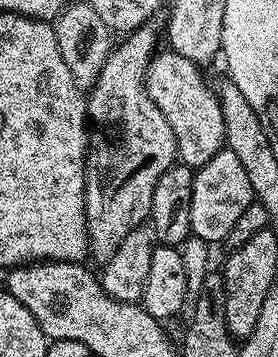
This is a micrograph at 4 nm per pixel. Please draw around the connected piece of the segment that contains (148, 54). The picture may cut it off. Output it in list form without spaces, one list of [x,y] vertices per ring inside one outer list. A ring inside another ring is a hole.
[[[146,23],[134,29],[132,33],[124,34],[112,46],[109,57],[106,59],[106,63],[103,64],[102,71],[99,72],[97,82],[94,83],[92,89],[88,90],[87,93],[85,112],[92,128],[94,125],[101,132],[98,137],[95,137],[95,135],[89,137],[89,147],[85,154],[85,218],[87,219],[87,235],[89,236],[88,256],[90,258],[94,257],[97,263],[103,263],[107,259],[111,259],[111,255],[115,255],[115,247],[119,247],[119,243],[123,243],[123,239],[126,239],[127,235],[140,230],[149,221],[151,199],[155,195],[155,183],[159,183],[159,178],[163,176],[163,171],[167,171],[167,167],[171,167],[178,160],[175,131],[171,131],[171,123],[167,123],[167,119],[163,119],[163,111],[159,111],[159,107],[155,107],[151,95],[145,89],[145,76],[149,70],[149,64],[153,62],[154,56],[159,49],[155,26],[156,24]]]

